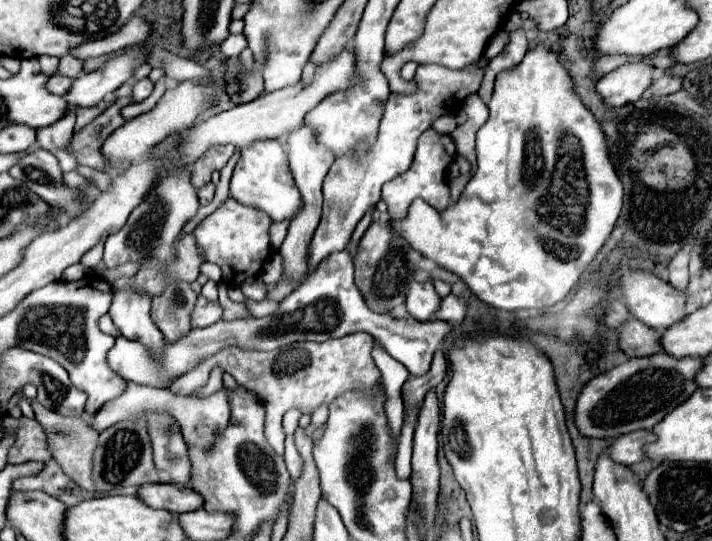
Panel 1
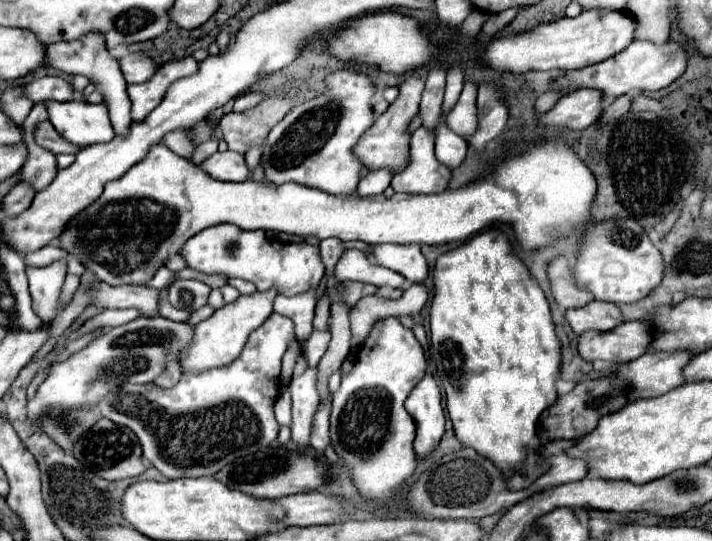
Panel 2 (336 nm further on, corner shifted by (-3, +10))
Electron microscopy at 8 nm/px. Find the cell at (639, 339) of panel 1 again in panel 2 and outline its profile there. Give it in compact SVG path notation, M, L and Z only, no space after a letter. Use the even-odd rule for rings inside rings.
M589 302L583 308L577 310L567 310L565 312L567 322L575 330L575 334L583 334L587 330L597 330L597 332L607 332L613 330L615 326L623 324L621 320L621 310L617 304L611 302Z

